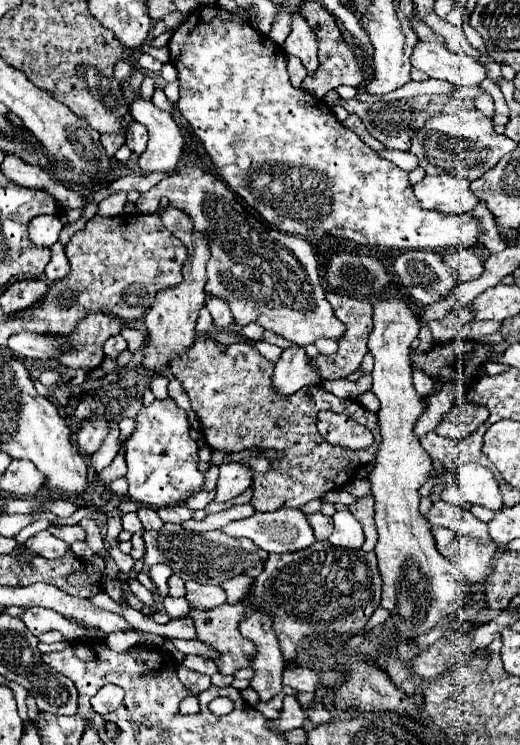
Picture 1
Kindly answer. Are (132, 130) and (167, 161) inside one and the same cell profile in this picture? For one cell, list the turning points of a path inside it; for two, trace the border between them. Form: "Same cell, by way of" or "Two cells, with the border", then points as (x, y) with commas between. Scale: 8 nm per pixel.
Two cells, with the border (134, 122), (144, 125), (148, 131), (147, 150), (140, 156)

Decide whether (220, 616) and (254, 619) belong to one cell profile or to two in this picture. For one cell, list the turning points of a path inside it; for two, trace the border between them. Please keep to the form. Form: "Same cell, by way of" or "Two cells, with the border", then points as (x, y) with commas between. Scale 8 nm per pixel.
Two cells, with the border (248, 605), (249, 610), (245, 613), (244, 619), (239, 623), (239, 631), (245, 639), (255, 644), (256, 657), (250, 667)

